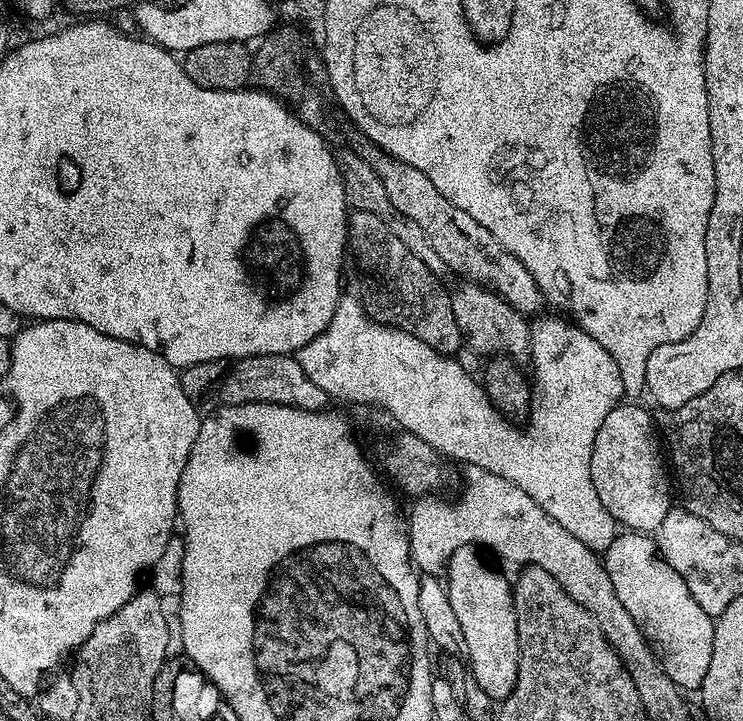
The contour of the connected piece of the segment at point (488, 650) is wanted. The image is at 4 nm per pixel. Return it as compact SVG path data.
M470 544L454 550L448 559L446 587L450 607L466 638L467 669L493 702L503 702L514 690L514 682L518 682L518 618L509 577L499 567L491 568L483 555L479 547Z

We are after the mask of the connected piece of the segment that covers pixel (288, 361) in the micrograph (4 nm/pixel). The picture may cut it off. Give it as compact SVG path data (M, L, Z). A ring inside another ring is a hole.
M262 354L261 356L247 356L235 361L224 373L218 396L224 399L221 401L225 405L281 404L311 412L327 409L330 404L330 397L319 386L314 386L314 382L310 382L306 374L302 374L302 366L296 360L295 355Z

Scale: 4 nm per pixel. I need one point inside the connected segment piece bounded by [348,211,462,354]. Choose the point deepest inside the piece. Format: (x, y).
(399, 290)

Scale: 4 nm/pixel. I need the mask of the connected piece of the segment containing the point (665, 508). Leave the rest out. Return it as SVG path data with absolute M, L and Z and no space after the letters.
M621 402L617 404L614 410L610 410L610 414L606 414L602 426L598 426L590 454L590 478L594 482L594 490L598 490L598 502L606 506L606 510L615 518L617 525L633 532L652 534L660 527L661 518L674 507L674 501L672 501L674 488L673 485L672 488L668 485L670 472L666 467L665 457L662 455L657 421L646 409L639 408L636 404L639 403Z

